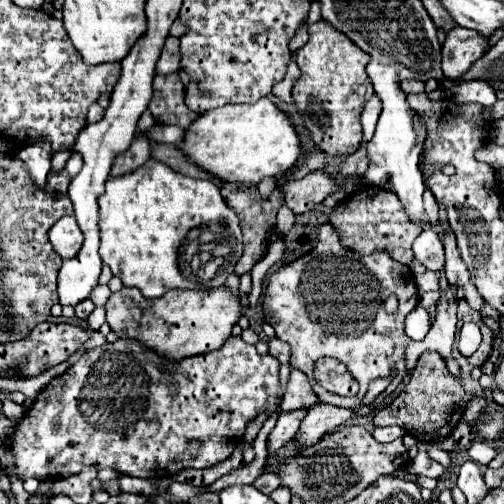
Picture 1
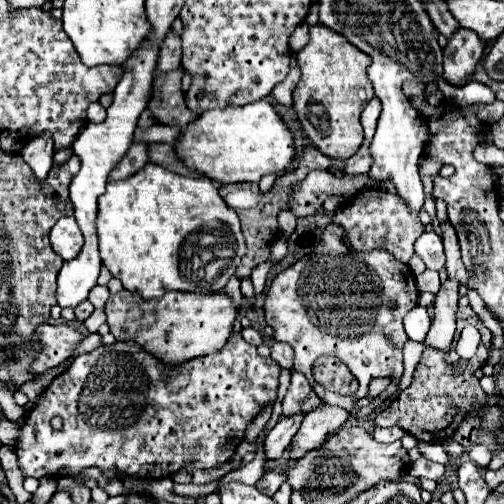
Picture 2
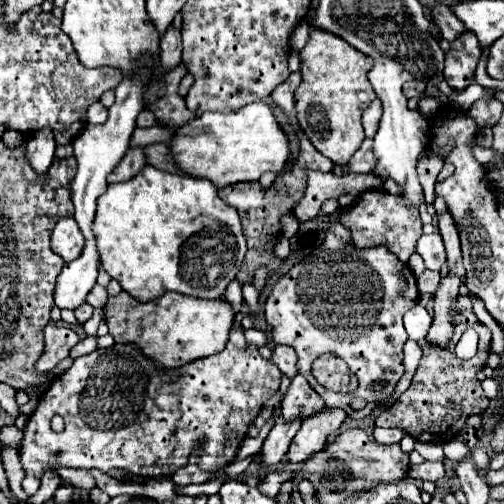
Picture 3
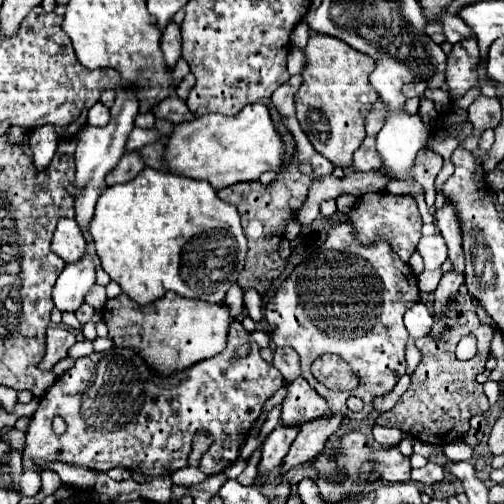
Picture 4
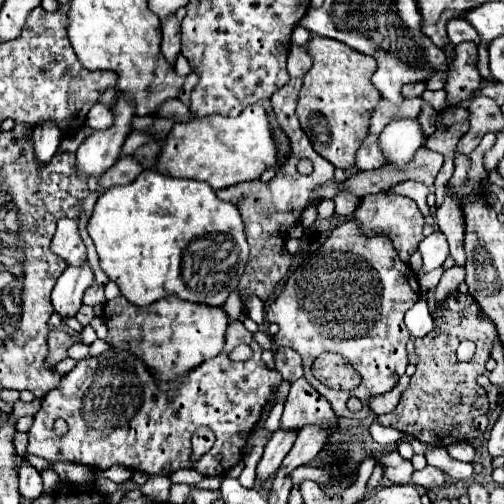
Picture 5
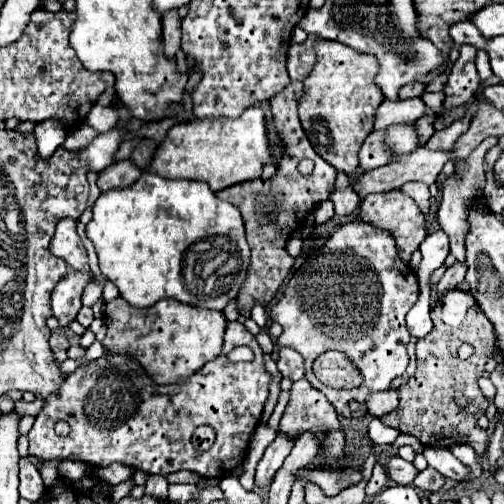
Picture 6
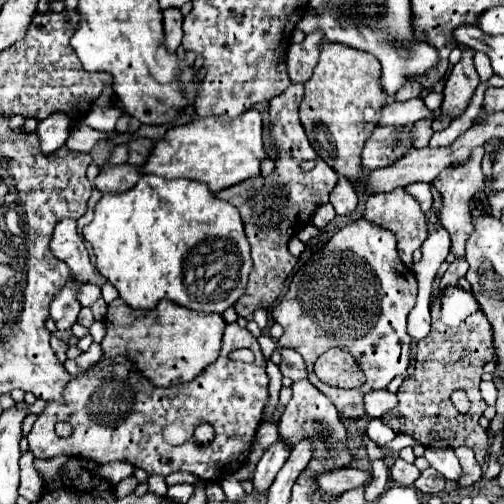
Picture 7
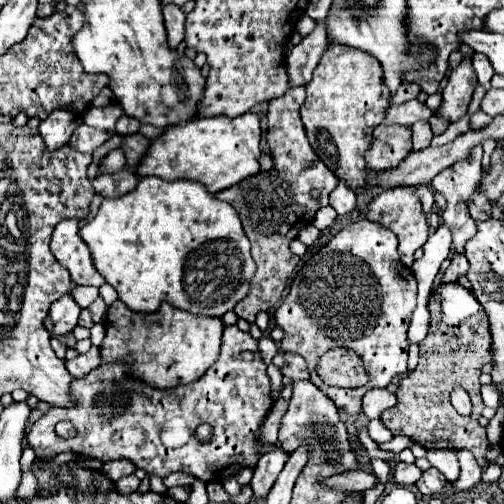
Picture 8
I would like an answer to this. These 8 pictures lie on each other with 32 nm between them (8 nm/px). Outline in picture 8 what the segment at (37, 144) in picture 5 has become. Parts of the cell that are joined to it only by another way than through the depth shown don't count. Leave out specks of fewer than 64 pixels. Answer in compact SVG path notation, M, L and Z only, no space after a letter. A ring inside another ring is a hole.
M64 110L52 112L52 116L42 120L38 126L40 136L44 140L44 148L50 152L62 148L68 142L74 126L76 126L76 122L72 116L68 116L68 112L64 112Z

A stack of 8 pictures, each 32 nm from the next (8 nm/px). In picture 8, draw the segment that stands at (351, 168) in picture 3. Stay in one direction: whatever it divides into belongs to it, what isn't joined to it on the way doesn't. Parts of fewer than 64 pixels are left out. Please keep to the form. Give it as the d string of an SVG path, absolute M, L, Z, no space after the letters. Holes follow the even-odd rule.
M386 122L376 126L370 146L364 154L366 166L372 172L378 172L380 168L394 168L412 150L410 136L412 132L408 126Z

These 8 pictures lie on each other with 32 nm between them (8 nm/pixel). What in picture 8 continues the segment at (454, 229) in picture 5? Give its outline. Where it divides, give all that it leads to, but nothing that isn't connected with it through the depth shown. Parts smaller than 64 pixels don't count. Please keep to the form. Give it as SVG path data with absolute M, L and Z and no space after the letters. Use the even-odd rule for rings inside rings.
M474 146L472 152L470 152L470 156L468 156L468 160L462 160L460 164L452 164L450 168L446 168L444 172L440 172L440 176L436 176L432 180L432 188L446 198L446 208L442 210L440 218L442 218L442 222L452 232L452 250L456 254L462 254L466 240L476 234L476 222L468 214L468 204L466 202L480 188L480 182L482 182L482 176L484 176L480 160L482 160L482 146Z

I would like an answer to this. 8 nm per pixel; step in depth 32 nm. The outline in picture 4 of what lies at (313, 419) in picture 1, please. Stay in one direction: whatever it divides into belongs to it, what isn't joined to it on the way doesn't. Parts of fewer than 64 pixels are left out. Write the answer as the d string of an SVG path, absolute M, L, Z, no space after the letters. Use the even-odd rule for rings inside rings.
M332 414L332 416L322 416L302 424L296 440L290 446L290 452L284 458L282 472L290 470L296 464L310 462L314 456L318 456L324 450L328 438L340 428L342 420L344 420L342 414Z

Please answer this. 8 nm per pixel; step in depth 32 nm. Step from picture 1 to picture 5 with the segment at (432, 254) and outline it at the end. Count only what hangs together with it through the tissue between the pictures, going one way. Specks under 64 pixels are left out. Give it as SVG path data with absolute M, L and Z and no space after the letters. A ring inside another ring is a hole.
M434 232L432 236L426 236L420 242L418 252L422 254L422 260L424 260L420 274L424 274L424 272L430 272L444 264L444 260L448 258L448 242L442 232Z

